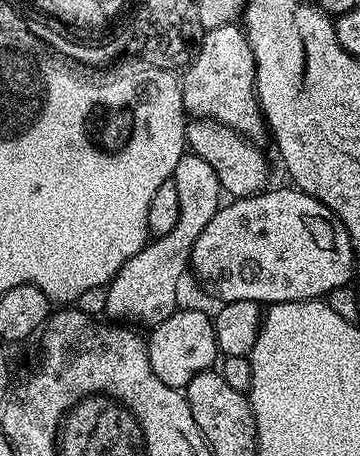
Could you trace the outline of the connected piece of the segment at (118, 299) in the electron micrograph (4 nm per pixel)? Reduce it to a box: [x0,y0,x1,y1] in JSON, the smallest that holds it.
[105,153,217,329]

